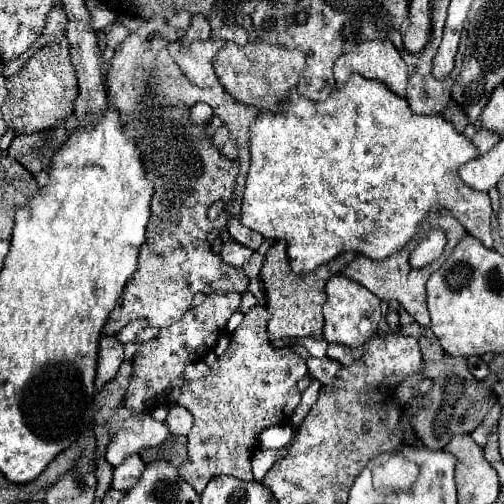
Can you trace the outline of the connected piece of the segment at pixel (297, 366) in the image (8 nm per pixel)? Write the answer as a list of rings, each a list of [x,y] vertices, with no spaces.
[[[265,306],[251,308],[231,334],[229,348],[211,366],[209,376],[185,382],[181,388],[179,404],[193,414],[195,424],[187,434],[189,458],[179,468],[179,476],[187,480],[197,494],[201,494],[207,482],[219,474],[253,480],[251,456],[259,448],[259,432],[269,426],[287,424],[301,400],[297,380],[307,374],[307,364],[293,348],[275,348],[269,342],[269,316]]]

